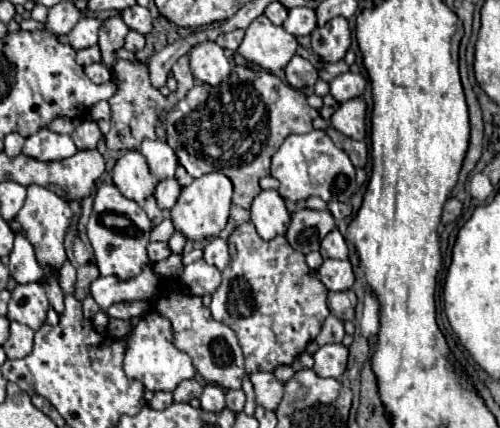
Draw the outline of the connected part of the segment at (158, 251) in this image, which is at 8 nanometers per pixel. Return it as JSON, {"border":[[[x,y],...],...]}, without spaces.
{"border":[[[150,242],[150,244],[148,244],[148,258],[150,258],[152,262],[164,260],[164,258],[168,258],[170,254],[172,254],[172,250],[170,250],[168,242]]]}

